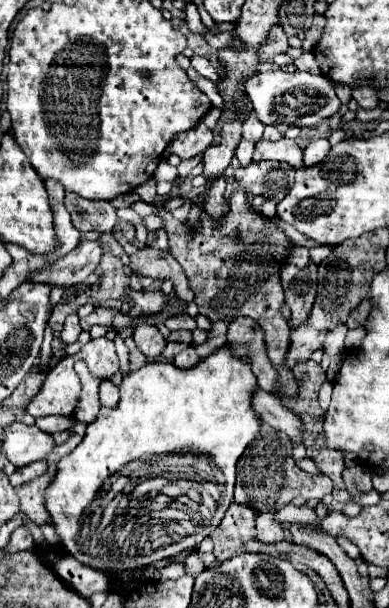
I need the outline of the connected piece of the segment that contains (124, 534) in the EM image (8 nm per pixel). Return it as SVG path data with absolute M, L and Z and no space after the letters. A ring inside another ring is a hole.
M228 347L212 353L194 369L178 369L172 363L148 363L126 375L120 385L118 405L114 409L100 407L96 421L86 427L82 443L58 461L56 477L46 487L44 507L64 549L86 567L118 571L142 569L192 549L200 539L208 537L222 521L232 499L236 463L260 429L258 415L250 405L254 387L256 377L250 365L236 359ZM182 449L218 457L218 469L224 473L224 485L228 487L224 489L224 499L214 501L210 511L204 509L204 517L192 515L192 519L184 519L182 523L178 519L164 523L162 519L144 519L146 513L142 511L140 517L100 521L104 509L98 495L110 475L118 473L124 463L180 453Z

